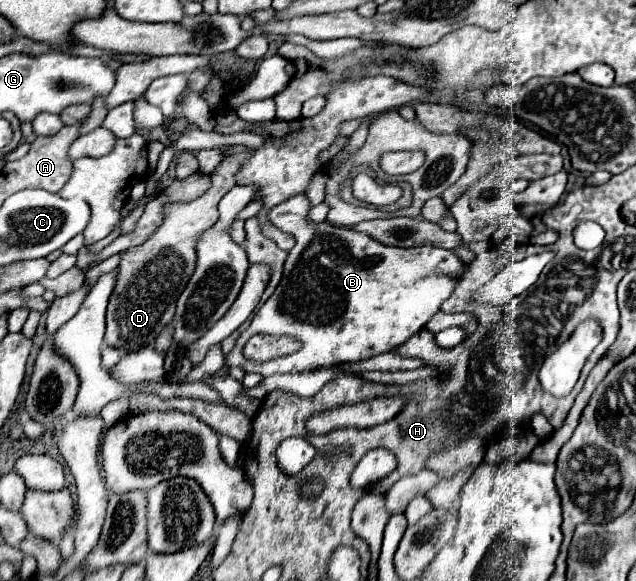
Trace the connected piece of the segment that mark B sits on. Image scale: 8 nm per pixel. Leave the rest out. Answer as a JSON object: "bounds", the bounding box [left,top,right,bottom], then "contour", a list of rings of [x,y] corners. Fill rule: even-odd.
{"bounds":[224,194,464,378],"contour":[[[304,194],[270,208],[268,220],[278,230],[292,234],[296,246],[288,252],[278,288],[262,304],[258,314],[254,314],[232,352],[224,356],[226,366],[238,366],[244,372],[256,372],[266,378],[272,374],[312,372],[334,364],[360,362],[390,352],[426,326],[440,310],[440,304],[450,298],[464,270],[462,260],[452,250],[436,250],[434,246],[384,246],[352,228],[326,222],[308,224],[308,210],[310,206]],[[254,334],[290,336],[300,342],[300,348],[294,354],[262,364],[248,362],[242,358],[242,346]]]}

